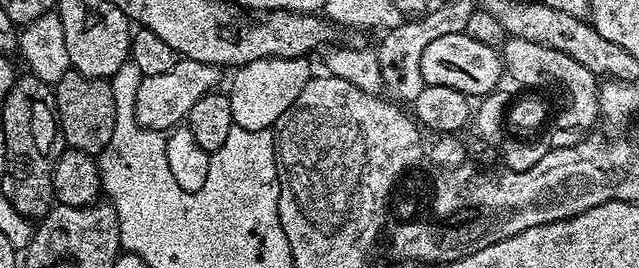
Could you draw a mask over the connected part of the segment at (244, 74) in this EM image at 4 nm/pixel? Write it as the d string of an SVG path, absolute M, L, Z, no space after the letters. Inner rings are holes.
M261 58L237 67L234 83L228 89L234 125L249 130L270 130L278 125L280 116L296 104L296 96L304 92L304 84L312 77L306 58Z

